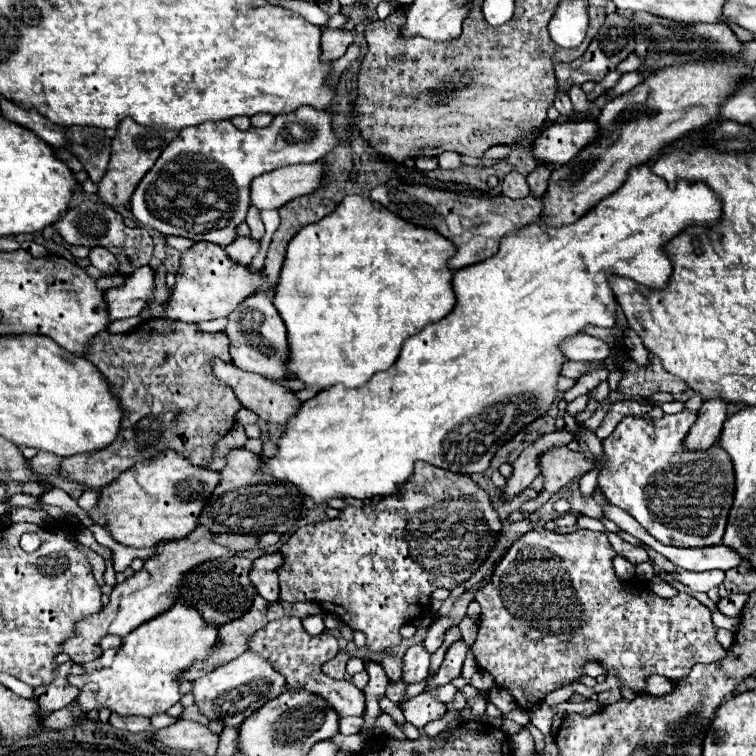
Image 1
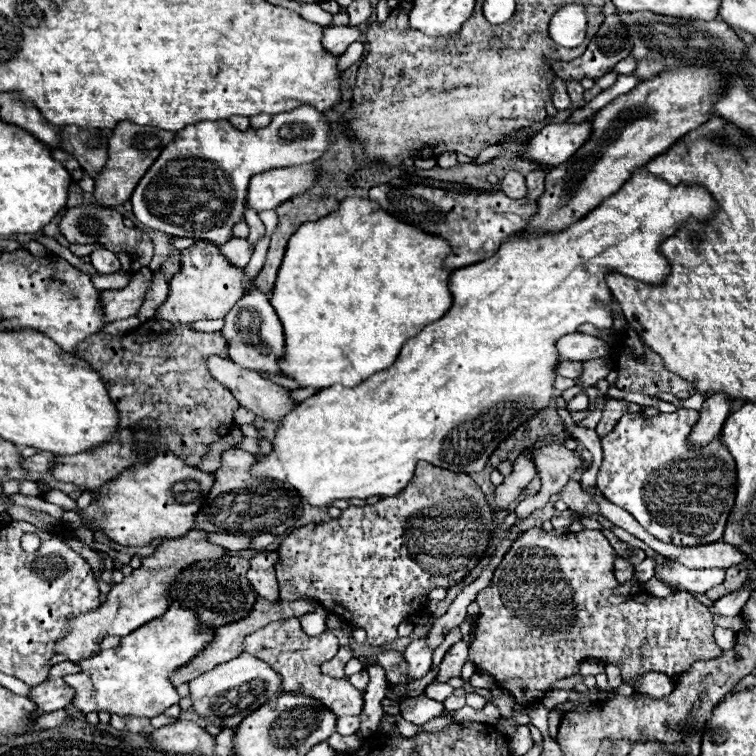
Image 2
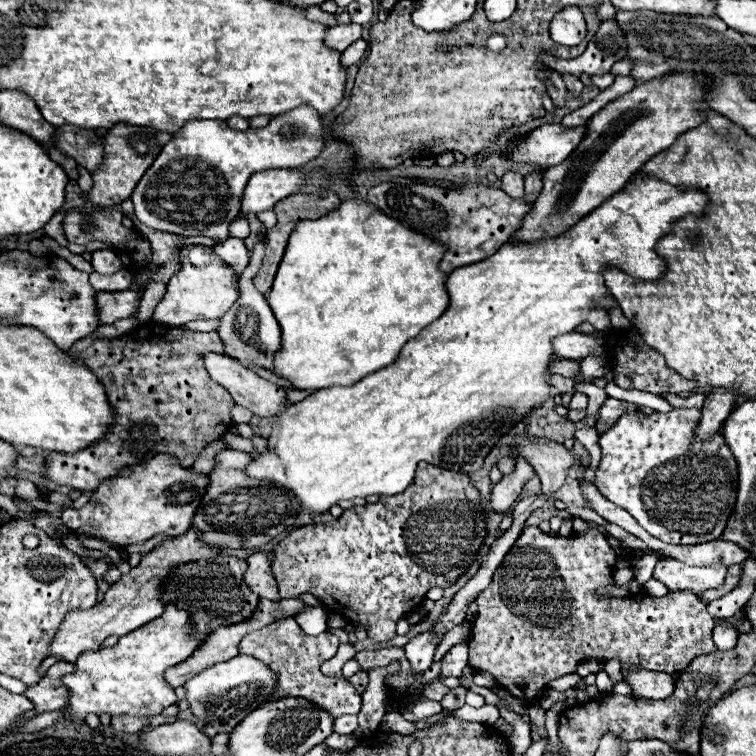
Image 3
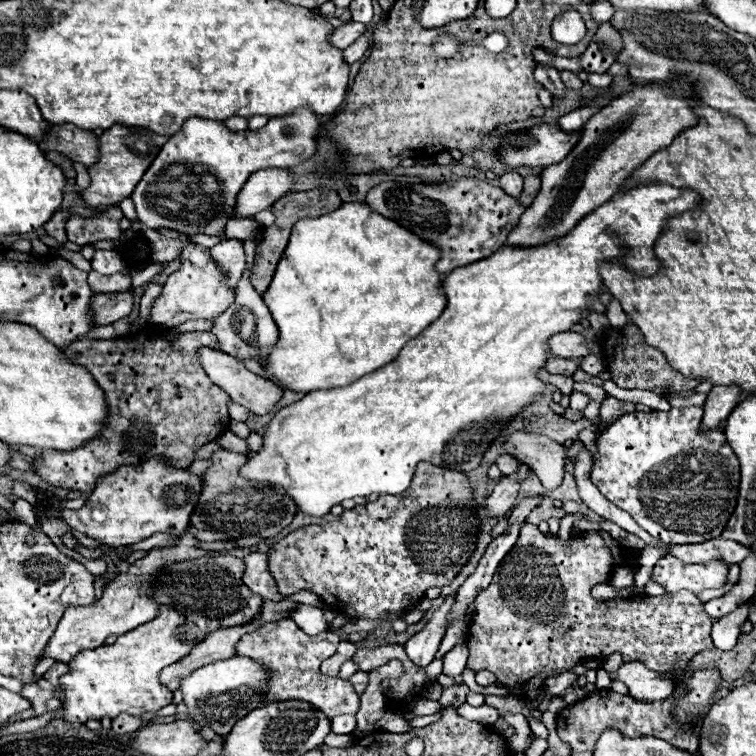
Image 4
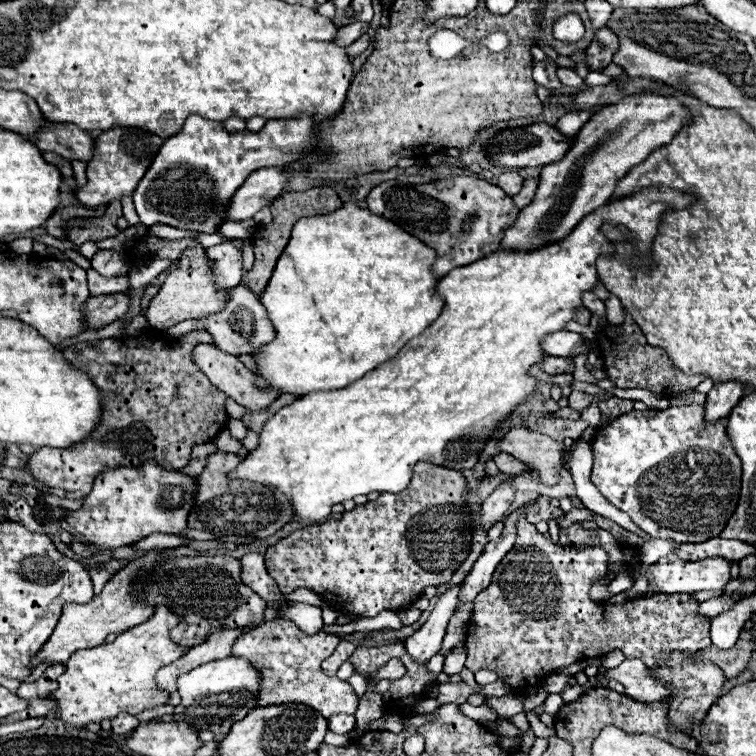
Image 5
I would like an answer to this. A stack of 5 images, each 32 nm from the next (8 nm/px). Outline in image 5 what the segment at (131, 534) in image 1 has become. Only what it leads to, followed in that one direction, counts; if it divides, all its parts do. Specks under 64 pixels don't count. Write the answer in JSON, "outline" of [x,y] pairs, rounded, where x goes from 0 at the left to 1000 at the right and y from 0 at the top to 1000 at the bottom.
{"outline":[[[204,608],[183,619],[159,616],[148,624],[135,624],[114,656],[111,669],[106,675],[90,675],[85,688],[135,728],[177,720],[204,704],[235,709],[246,698],[249,680],[259,664],[259,648],[259,630],[212,619]]]}

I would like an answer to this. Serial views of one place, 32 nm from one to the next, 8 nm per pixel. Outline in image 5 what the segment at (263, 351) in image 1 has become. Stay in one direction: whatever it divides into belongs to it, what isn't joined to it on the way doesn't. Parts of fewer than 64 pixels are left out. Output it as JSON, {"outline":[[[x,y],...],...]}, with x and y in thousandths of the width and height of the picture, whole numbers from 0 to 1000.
{"outline":[[[315,376],[312,381],[304,384],[304,402],[299,402],[296,410],[275,421],[267,421],[267,426],[272,429],[272,437],[283,444],[286,458],[310,471],[320,471],[320,468],[336,471],[339,466],[344,466],[344,460],[349,460],[354,452],[365,447],[365,437],[354,421],[349,402],[344,399],[344,392],[336,389],[323,376]]]}

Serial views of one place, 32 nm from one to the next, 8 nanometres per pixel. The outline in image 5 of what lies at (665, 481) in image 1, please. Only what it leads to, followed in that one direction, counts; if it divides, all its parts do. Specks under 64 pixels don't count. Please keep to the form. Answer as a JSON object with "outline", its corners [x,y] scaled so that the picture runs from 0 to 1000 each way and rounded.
{"outline":[[[886,537],[884,542],[854,545],[836,542],[788,569],[783,638],[804,664],[831,677],[833,685],[862,712],[918,720],[952,709],[974,675],[979,632],[981,614],[960,577],[958,556],[950,556],[947,561],[931,561],[931,537]]]}

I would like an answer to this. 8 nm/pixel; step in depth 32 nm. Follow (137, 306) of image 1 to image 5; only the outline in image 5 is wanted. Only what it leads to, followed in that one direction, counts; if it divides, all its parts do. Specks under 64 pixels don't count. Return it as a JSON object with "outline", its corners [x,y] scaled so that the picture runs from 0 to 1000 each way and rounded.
{"outline":[[[135,389],[135,392],[122,392],[114,399],[114,429],[116,434],[135,434],[143,426],[159,423],[172,407],[172,392],[169,389]]]}

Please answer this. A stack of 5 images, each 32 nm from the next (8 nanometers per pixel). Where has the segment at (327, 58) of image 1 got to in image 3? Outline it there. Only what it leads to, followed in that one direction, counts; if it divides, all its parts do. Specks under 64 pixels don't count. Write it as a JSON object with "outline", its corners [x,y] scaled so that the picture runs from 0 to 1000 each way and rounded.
{"outline":[[[452,32],[452,34],[439,34],[431,42],[429,58],[437,66],[455,69],[466,56],[471,56],[479,48],[479,34],[476,32]]]}

